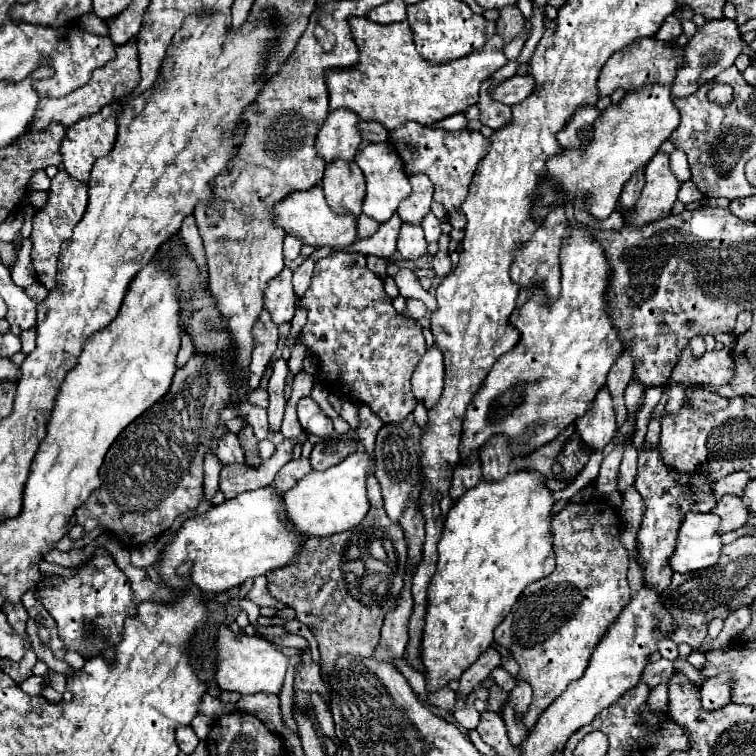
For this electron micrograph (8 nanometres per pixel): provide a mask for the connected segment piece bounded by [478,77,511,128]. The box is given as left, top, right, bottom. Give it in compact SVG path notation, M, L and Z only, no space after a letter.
M492 77L486 79L480 88L480 100L478 100L478 108L480 108L480 122L484 126L490 128L500 128L502 124L508 122L511 118L511 108L500 102L494 102L488 96L488 88L490 87Z

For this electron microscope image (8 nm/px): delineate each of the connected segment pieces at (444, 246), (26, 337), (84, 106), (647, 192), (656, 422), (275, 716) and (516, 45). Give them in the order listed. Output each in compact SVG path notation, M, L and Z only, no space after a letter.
M442 234L438 244L440 244L440 250L438 254L432 258L432 268L436 270L438 276L446 276L450 270L452 270L452 262L450 262L450 256L448 256L448 242L450 242L450 236L448 234Z
M32 328L32 330L24 330L22 332L22 336L20 336L20 340L22 340L22 354L30 354L32 350L34 350L34 346L36 346L36 328Z
M130 40L126 42L124 46L118 46L116 48L116 58L110 60L108 64L104 64L102 68L98 68L90 82L84 84L82 88L70 92L68 96L64 98L42 98L36 106L36 114L28 128L26 134L30 132L46 132L48 124L62 124L62 126L72 126L76 124L80 118L86 118L86 116L92 116L96 112L100 112L106 104L112 104L112 102L120 102L124 96L128 96L132 92L132 88L136 88L140 84L140 62L138 62L138 50L136 50L136 40Z
M658 152L646 164L646 186L640 194L640 200L636 202L632 212L622 212L624 222L632 226L644 226L666 218L672 212L678 190L680 182L670 170L668 154Z
M662 416L650 420L650 424L648 424L648 432L646 432L646 438L644 438L644 444L648 444L648 448L656 446L656 442L658 442L658 436L660 436L660 420L662 420Z
M256 694L256 696L240 696L240 700L236 702L236 706L240 710L246 710L254 716L258 716L264 726L276 734L284 734L284 722L280 716L280 702L278 702L278 694Z
M516 38L516 40L512 40L510 44L506 44L506 46L504 46L506 58L508 58L508 60L516 60L516 58L520 56L520 50L522 50L524 42L526 42L526 38Z

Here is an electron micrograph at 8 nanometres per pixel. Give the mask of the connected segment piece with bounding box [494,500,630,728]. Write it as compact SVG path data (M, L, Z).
M606 500L596 504L568 504L564 510L560 510L560 514L552 518L550 530L556 554L554 572L524 588L510 614L502 620L494 634L494 640L508 648L520 666L514 680L524 680L534 690L532 704L524 714L526 728L532 728L540 714L566 690L566 686L584 674L594 648L606 630L616 622L620 610L630 602L630 588L626 580L628 554L620 542L620 516L610 508Z

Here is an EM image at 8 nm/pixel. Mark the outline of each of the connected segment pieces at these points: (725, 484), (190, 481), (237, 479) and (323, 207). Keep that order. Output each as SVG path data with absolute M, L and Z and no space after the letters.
M734 472L724 480L718 480L716 484L712 484L712 492L714 498L720 500L724 494L734 494L734 496L742 496L746 484L748 484L750 476L746 472Z
M194 354L184 368L176 370L170 392L140 418L136 418L110 446L100 468L100 488L96 488L92 496L76 510L76 522L84 528L84 534L98 526L104 526L112 530L120 540L124 540L126 546L138 546L168 530L176 516L198 508L202 498L204 454L212 446L212 434L216 432L216 424L220 422L218 412L230 404L230 392L230 374L220 368L220 362L214 356Z
M302 432L296 440L292 438L284 438L284 442L280 442L276 446L276 452L270 460L264 460L260 464L260 468L248 468L246 464L228 464L222 466L220 472L220 490L224 492L226 498L234 498L242 492L248 490L258 490L264 488L268 484L272 484L276 472L292 460L292 450L296 444L302 444L306 440L306 432Z
M314 186L310 190L290 192L290 196L282 198L274 206L274 224L278 228L282 228L286 234L298 238L302 244L310 244L314 248L322 248L322 246L344 248L348 244L356 242L358 240L356 222L358 220L354 216L336 216L336 212L332 212L328 208L320 186Z

